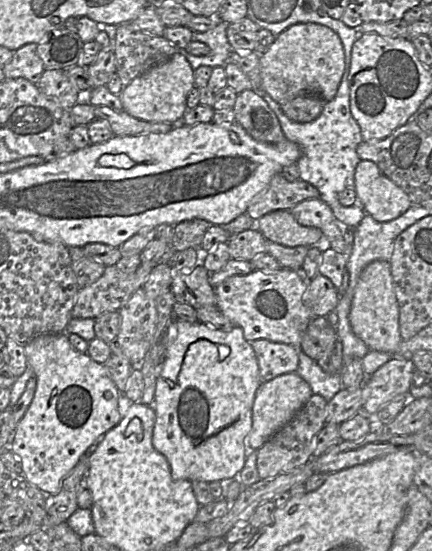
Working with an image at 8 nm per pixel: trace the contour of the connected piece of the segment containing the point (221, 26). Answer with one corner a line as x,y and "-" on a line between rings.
221,21
214,28
206,32
193,33
192,41
205,43
210,49
209,54
206,56
186,54
186,58
194,71
202,65
212,68
217,66
223,67
229,61
233,48
226,34
228,25

